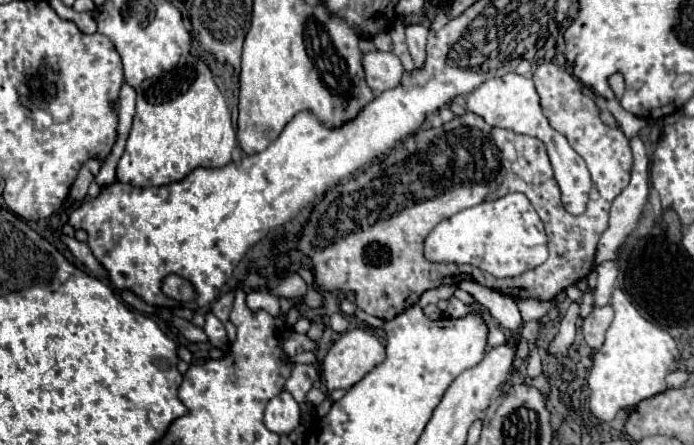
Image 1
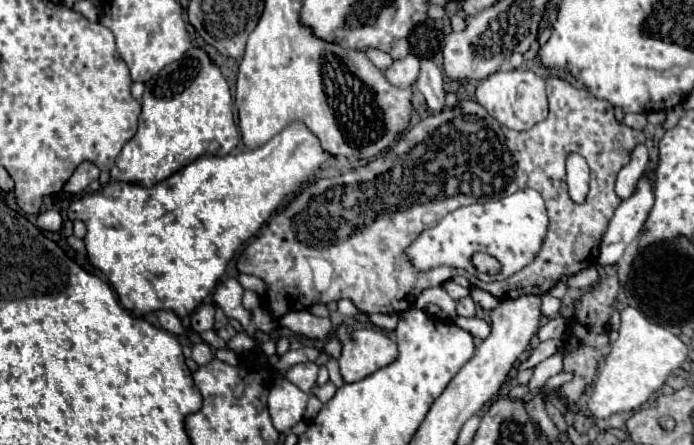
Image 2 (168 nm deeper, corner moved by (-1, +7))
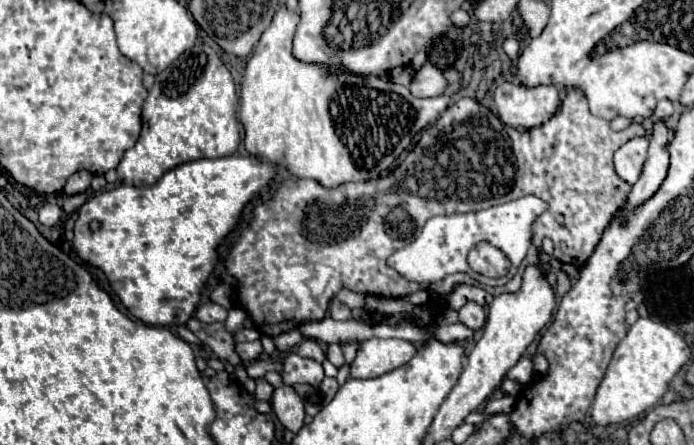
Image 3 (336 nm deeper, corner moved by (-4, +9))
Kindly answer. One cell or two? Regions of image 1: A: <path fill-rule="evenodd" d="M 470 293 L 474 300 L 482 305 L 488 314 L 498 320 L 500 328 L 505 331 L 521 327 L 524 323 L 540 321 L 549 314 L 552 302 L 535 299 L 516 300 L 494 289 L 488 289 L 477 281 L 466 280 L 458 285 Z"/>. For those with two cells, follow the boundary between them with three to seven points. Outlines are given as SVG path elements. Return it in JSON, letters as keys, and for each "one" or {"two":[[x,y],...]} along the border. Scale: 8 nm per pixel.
{"A":{"two":[[510,297],[518,310],[524,322]]}}

